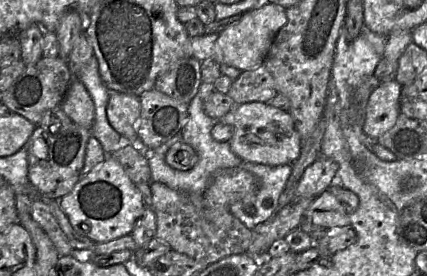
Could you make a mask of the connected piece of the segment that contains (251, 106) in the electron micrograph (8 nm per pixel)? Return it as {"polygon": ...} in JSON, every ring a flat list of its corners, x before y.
{"polygon":[[251,102,236,105,217,121,234,128,230,147,242,160,269,166,291,165,300,155,301,137,289,111,283,111,267,103]]}

